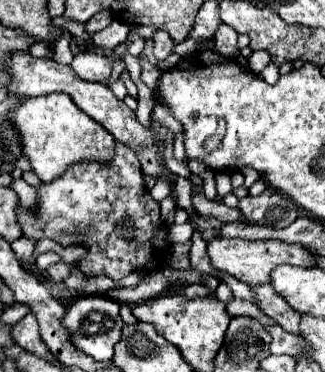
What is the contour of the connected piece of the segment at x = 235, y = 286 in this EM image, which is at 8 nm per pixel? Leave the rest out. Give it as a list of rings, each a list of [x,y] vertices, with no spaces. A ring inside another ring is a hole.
[[[220,271],[216,275],[216,278],[220,282],[226,283],[236,297],[240,297],[244,300],[250,301],[251,303],[255,304],[256,299],[254,299],[254,295],[249,285],[247,285],[246,283],[237,280],[235,277],[223,271]]]

